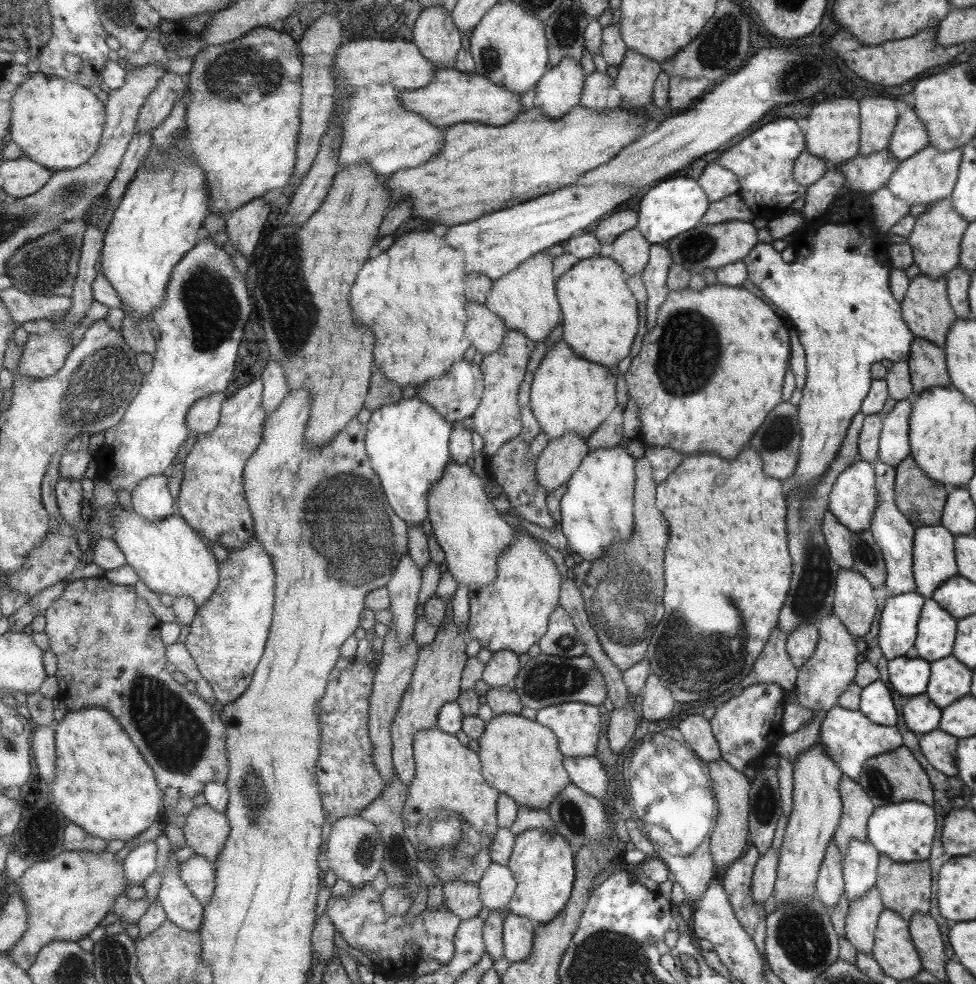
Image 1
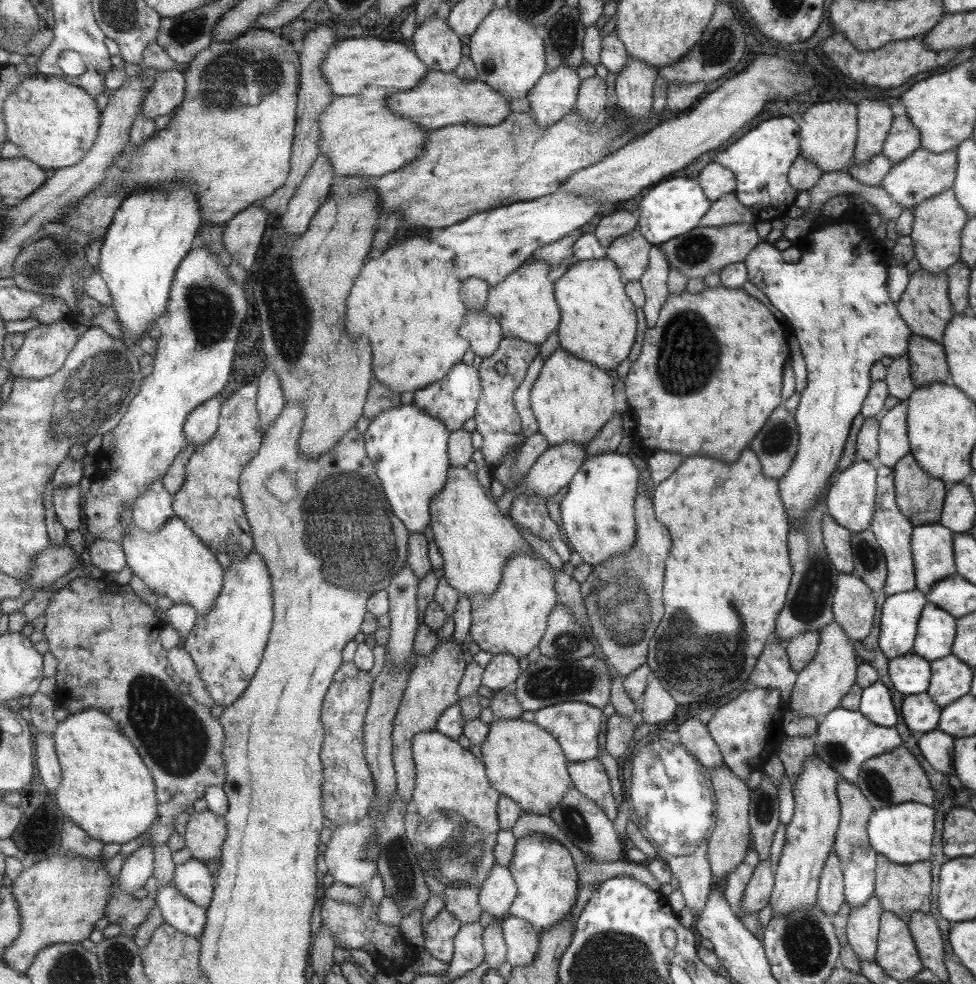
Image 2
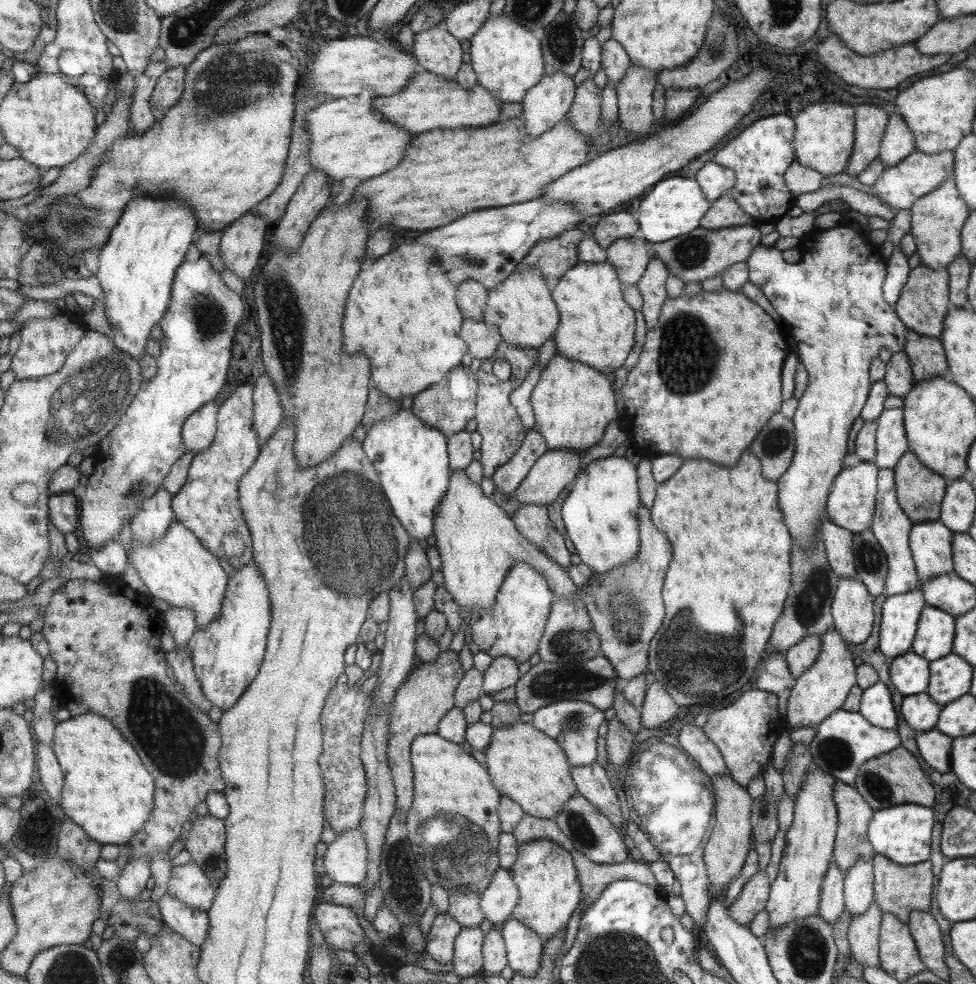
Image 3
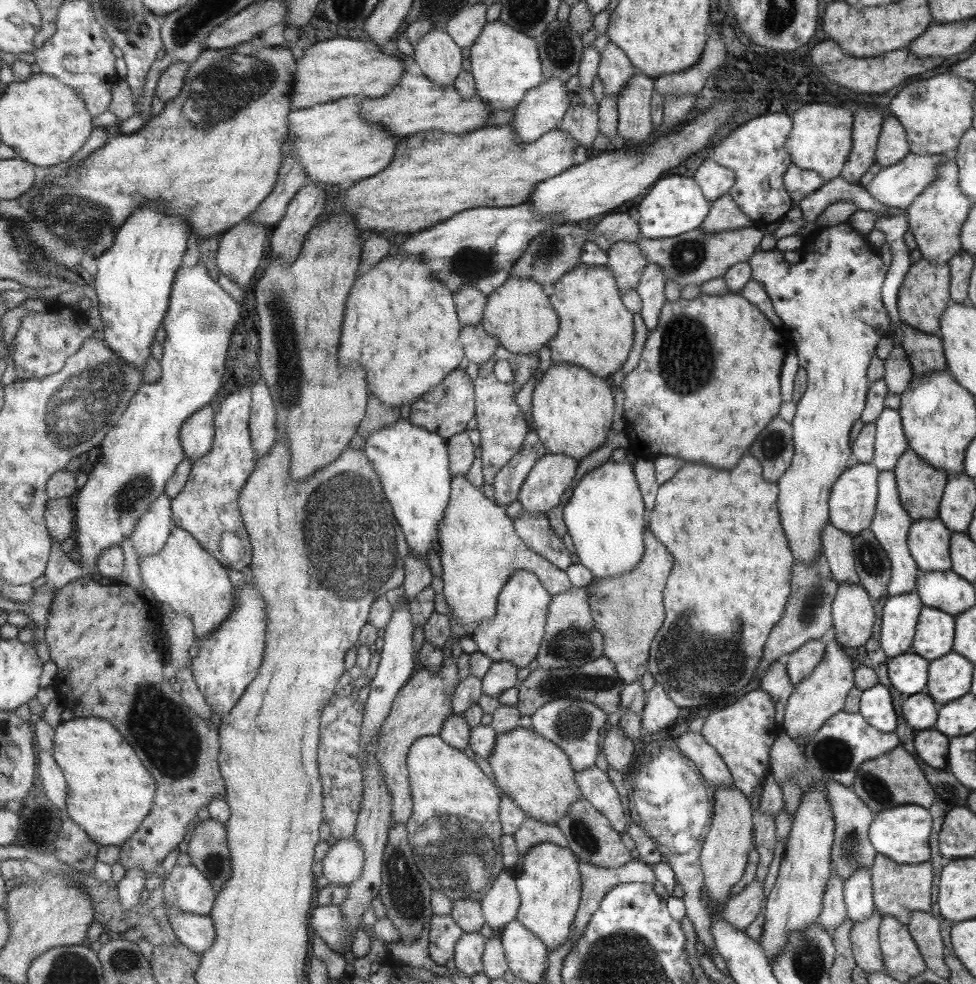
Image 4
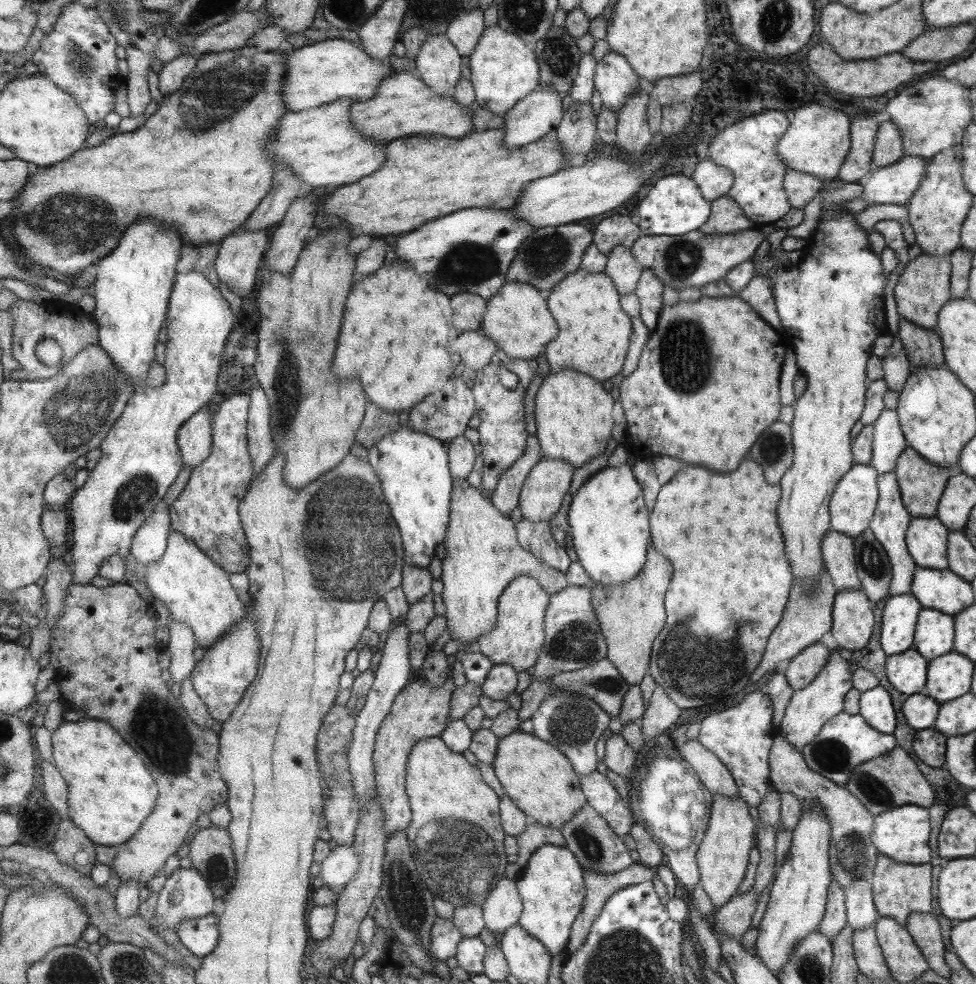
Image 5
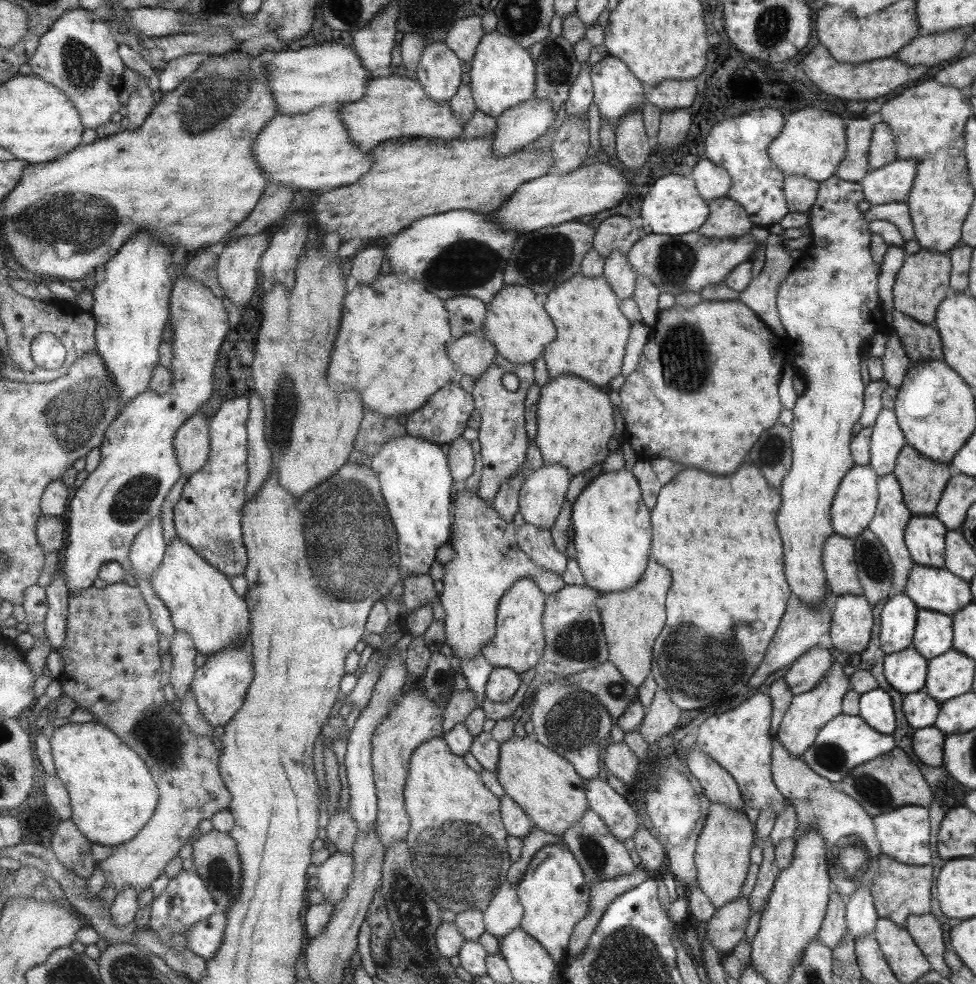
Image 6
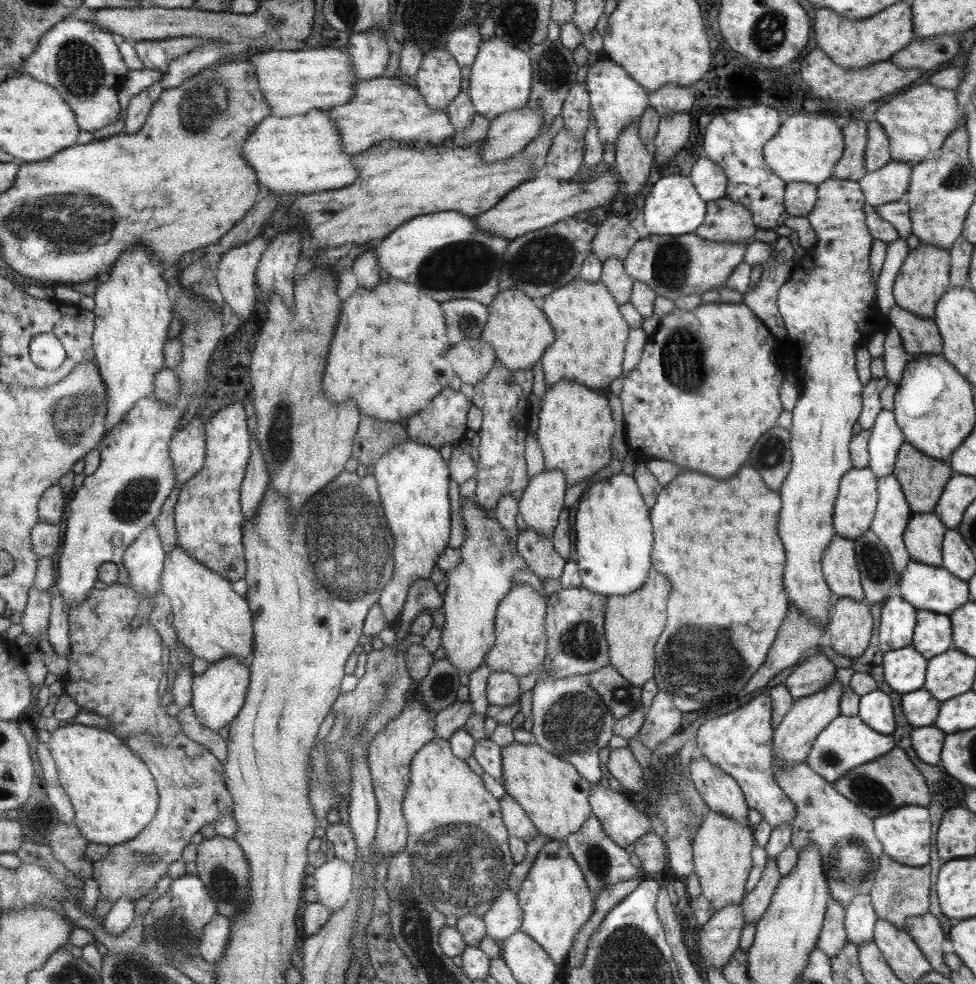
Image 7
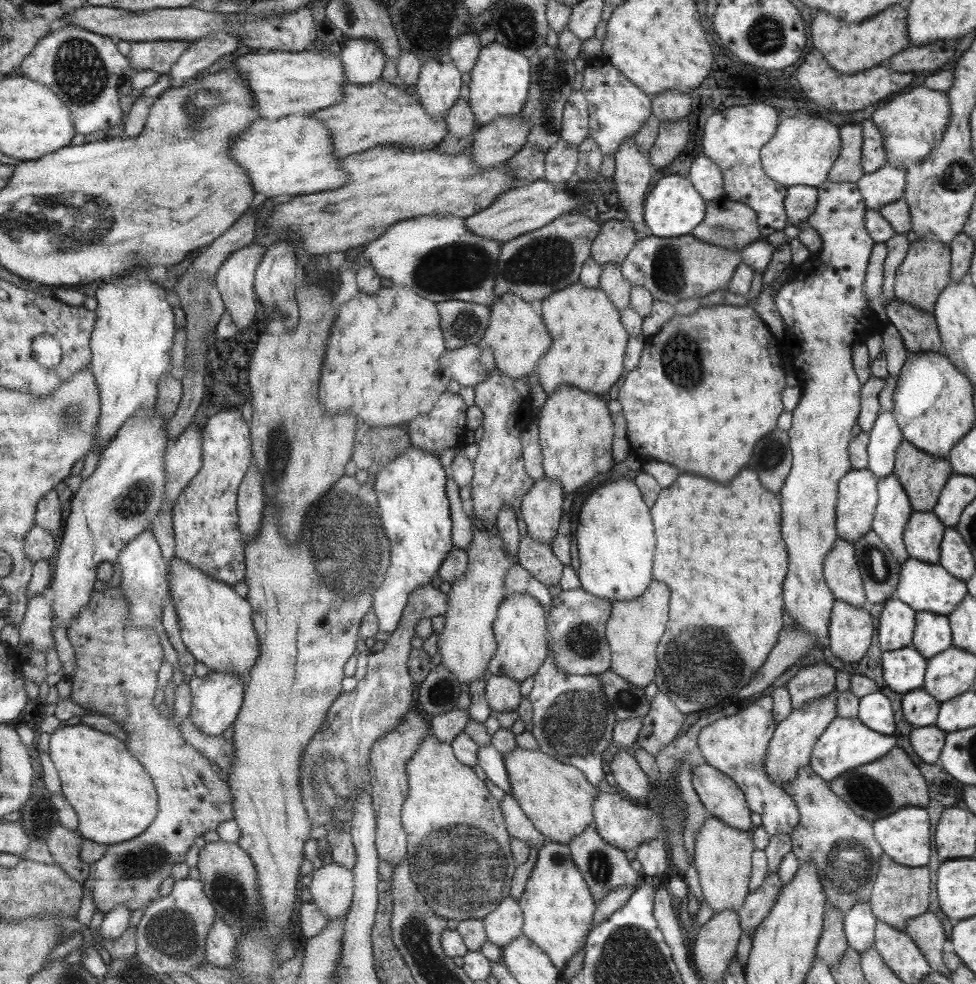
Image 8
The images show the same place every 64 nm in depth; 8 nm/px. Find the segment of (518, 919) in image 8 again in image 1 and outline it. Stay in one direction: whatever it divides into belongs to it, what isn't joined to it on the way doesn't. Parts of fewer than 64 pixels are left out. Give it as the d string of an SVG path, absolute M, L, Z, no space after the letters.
M492 862L478 880L479 898L482 906L489 910L505 909L510 896L515 890L516 882L508 866Z

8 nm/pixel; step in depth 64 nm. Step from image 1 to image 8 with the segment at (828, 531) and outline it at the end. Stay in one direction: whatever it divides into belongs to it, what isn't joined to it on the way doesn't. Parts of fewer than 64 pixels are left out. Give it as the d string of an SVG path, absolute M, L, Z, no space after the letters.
M835 540L833 550L826 556L822 575L830 587L835 601L843 601L851 606L861 607L865 602L861 569L857 555L850 541Z

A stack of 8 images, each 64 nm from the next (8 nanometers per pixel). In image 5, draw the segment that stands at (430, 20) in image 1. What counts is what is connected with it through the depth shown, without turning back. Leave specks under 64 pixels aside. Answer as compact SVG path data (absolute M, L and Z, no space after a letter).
M432 32L414 58L419 77L437 95L449 95L459 80L458 50L445 35Z

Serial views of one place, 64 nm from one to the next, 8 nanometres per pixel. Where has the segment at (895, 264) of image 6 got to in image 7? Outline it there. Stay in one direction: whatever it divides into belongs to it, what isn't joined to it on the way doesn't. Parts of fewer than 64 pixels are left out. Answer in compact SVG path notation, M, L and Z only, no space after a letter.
M898 238L886 245L886 255L880 273L875 277L877 305L879 312L882 312L884 315L887 315L896 306L892 296L892 286L909 251L905 240L902 238Z

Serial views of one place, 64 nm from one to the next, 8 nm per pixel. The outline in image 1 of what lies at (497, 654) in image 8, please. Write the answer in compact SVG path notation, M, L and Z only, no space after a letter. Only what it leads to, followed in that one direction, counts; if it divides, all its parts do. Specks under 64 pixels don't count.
M515 530L514 542L498 558L497 580L486 587L468 588L469 622L466 632L489 652L505 649L526 653L529 646L546 634L550 615L557 607L559 584L562 584L561 576L539 543L525 530Z

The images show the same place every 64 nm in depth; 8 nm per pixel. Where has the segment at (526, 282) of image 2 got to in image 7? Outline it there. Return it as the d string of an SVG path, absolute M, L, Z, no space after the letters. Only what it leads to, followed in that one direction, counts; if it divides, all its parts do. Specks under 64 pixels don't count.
M501 290L487 309L487 320L479 339L492 346L496 360L509 370L531 369L542 358L543 351L555 340L554 329L545 313L521 290Z

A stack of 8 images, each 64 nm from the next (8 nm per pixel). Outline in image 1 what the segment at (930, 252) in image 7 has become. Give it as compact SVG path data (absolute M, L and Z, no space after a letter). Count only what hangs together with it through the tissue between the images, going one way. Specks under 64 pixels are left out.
M924 274L917 275L907 286L907 291L900 302L902 320L917 338L932 341L939 348L946 343L946 334L951 325L956 321L955 314L949 308L949 297L946 293L946 280L942 276L937 280L931 280Z

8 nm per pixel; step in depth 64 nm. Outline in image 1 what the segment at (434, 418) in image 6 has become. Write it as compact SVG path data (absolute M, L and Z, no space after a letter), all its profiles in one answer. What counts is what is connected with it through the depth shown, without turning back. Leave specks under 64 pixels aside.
M461 358L449 368L445 375L426 380L425 383L415 387L415 394L423 402L429 403L448 422L455 422L459 425L462 418L470 417L477 408L484 391L484 382L480 366Z

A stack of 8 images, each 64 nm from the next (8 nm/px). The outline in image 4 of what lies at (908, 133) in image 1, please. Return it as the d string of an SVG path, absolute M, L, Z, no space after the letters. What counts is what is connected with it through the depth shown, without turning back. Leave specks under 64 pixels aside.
M893 115L882 122L882 132L878 136L878 149L874 161L880 167L897 164L910 154L910 144L907 140L906 129Z

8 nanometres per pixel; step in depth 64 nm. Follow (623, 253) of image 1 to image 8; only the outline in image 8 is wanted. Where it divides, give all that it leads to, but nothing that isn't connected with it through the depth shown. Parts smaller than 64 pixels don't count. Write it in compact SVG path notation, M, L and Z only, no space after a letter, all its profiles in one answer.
M605 263L601 266L598 287L605 292L617 310L630 304L631 283L621 274L620 265Z

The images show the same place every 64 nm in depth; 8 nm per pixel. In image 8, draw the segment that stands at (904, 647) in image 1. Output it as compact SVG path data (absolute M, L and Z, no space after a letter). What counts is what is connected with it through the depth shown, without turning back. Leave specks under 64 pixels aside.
M898 598L887 599L878 619L878 645L881 652L909 646L917 615L910 605Z

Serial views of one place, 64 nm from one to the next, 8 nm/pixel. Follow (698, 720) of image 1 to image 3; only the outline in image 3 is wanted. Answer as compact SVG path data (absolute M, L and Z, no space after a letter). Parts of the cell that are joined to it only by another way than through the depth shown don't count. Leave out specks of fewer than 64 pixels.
M685 724L677 736L681 747L703 770L703 774L728 775L719 749L707 738L701 727Z

